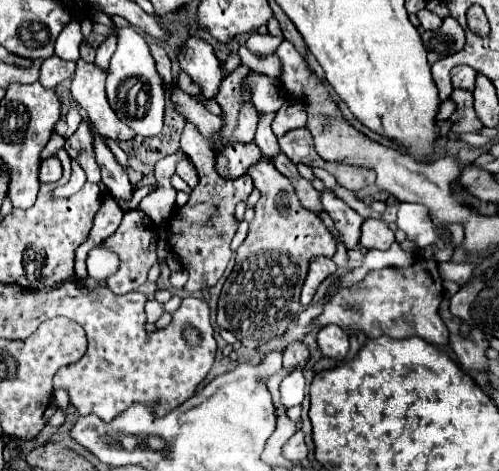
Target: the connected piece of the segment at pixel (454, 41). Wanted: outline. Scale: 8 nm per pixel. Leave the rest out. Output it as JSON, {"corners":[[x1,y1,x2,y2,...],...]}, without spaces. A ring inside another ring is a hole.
{"corners":[[447,17,443,25,435,31,423,31,423,43,427,49,427,59,431,63,431,53,457,53,465,45,465,29]]}

